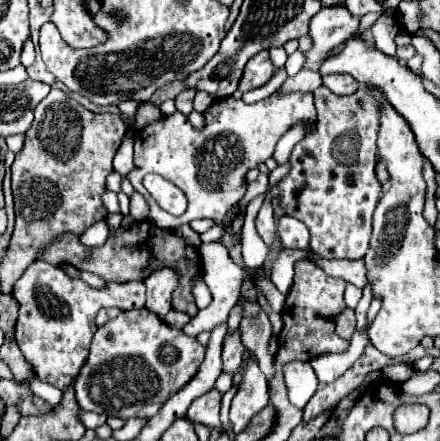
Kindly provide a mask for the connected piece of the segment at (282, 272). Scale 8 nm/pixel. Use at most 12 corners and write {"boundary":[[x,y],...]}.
{"boundary":[[299,249],[283,251],[271,281],[287,295],[293,281],[293,263],[307,259]]}

